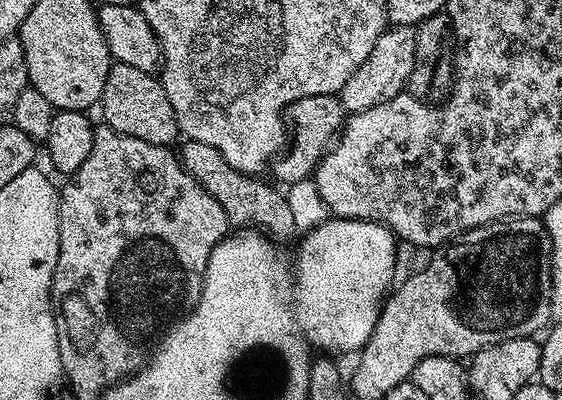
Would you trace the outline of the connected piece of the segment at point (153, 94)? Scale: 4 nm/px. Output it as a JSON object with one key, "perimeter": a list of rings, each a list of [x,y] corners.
{"perimeter":[[[111,62],[108,81],[104,81],[101,107],[101,122],[107,127],[116,129],[116,133],[140,137],[140,141],[148,141],[161,147],[170,147],[173,139],[179,138],[176,113],[172,113],[172,101],[168,101],[168,95],[164,93],[161,78],[144,69],[136,69],[136,65]]]}

